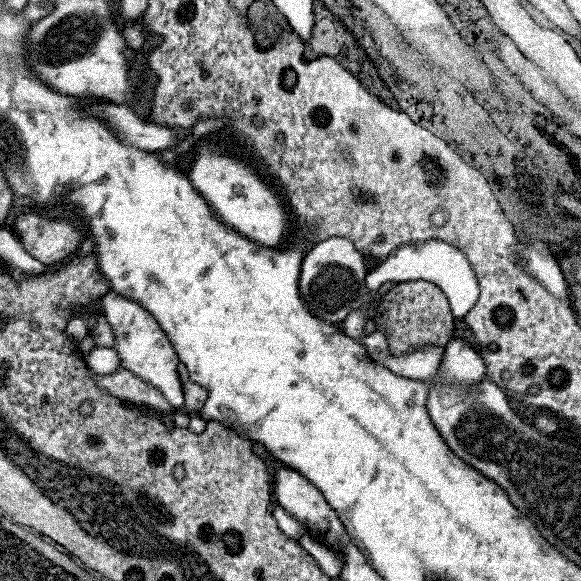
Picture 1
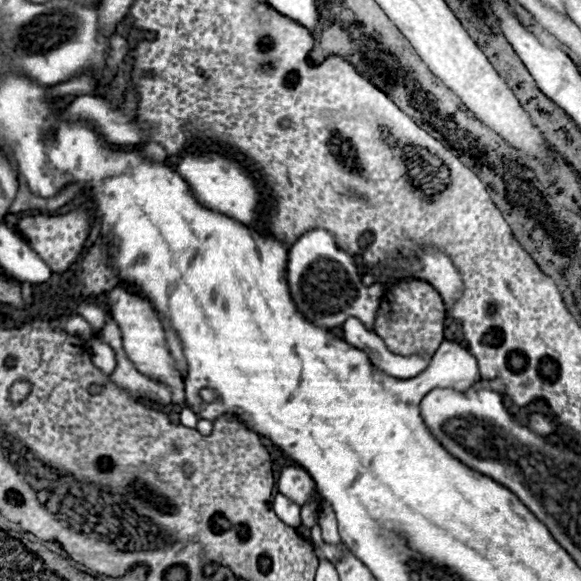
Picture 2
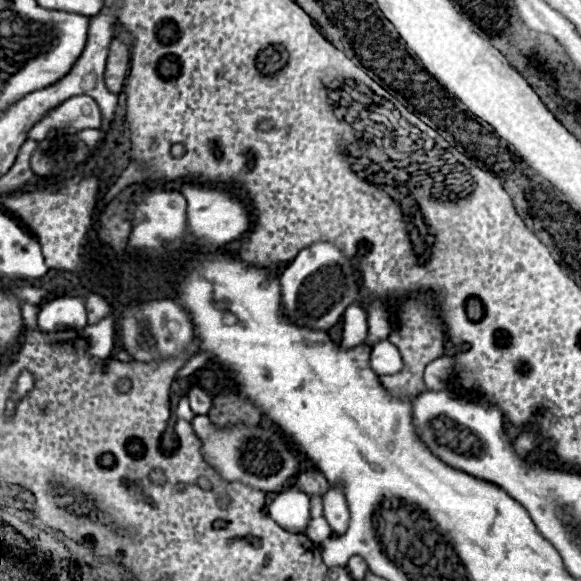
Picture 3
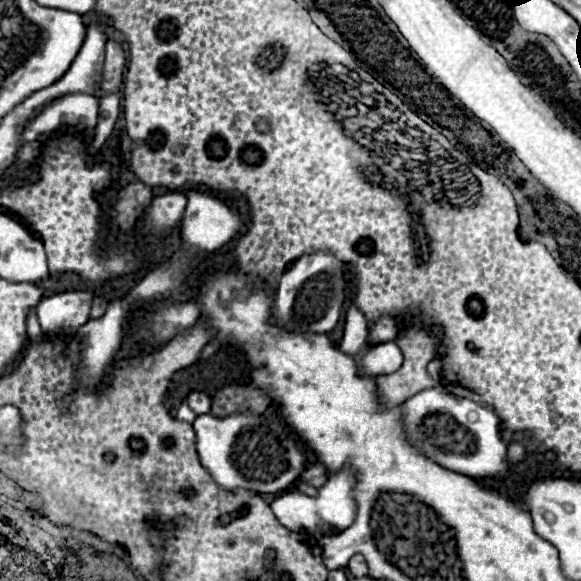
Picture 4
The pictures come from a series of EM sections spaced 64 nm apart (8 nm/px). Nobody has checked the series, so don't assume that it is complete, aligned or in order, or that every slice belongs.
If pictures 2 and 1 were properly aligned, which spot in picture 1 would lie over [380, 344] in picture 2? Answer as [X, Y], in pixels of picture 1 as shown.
[381, 341]

